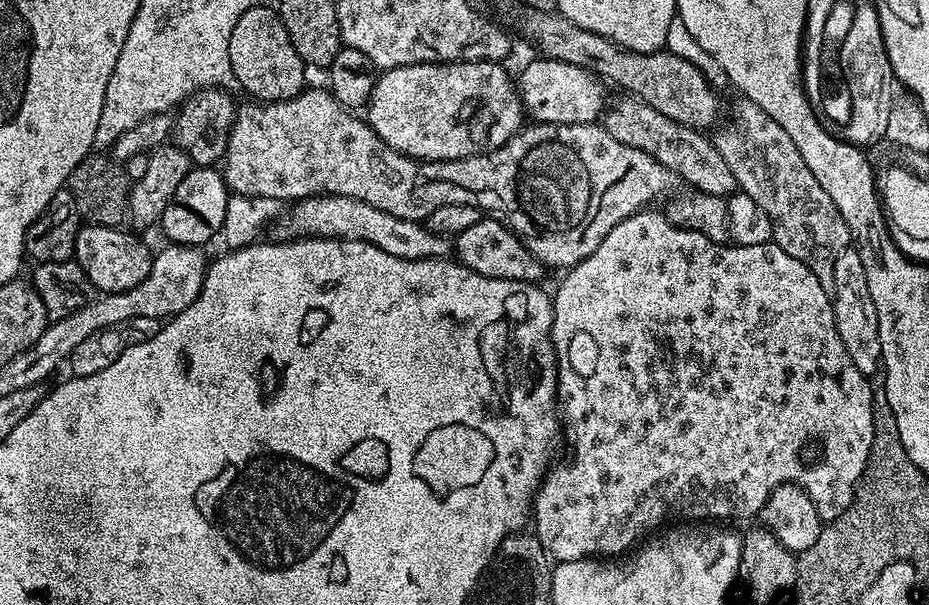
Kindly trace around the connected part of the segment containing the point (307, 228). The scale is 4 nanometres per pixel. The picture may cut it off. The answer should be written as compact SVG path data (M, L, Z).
M305 195L293 206L289 216L284 214L279 217L275 228L277 241L309 236L361 240L386 250L386 254L394 254L398 258L407 260L441 258L440 256L446 255L447 252L449 255L454 248L453 241L449 237L431 232L427 223L406 218L394 218L394 214L386 214L386 210L378 210L378 206L370 206L370 202L362 202L353 196Z

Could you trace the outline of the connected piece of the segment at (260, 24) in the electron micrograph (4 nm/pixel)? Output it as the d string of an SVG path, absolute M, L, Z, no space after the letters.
M275 7L251 8L234 22L234 34L230 34L230 66L235 83L240 83L252 95L249 97L260 102L292 100L306 88L304 59L294 50L294 42L290 42L290 34L286 34L286 26L282 26Z

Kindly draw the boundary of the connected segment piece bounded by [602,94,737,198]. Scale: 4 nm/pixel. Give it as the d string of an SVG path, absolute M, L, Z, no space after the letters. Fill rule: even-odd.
M624 94L621 97L602 116L602 127L610 134L610 138L618 138L618 142L650 154L650 158L662 162L662 166L666 166L673 176L683 183L685 180L689 189L725 198L737 191L736 179L734 174L730 174L730 166L726 166L726 158L722 158L715 143L709 137L707 140L704 137L707 135L701 129L682 126L674 122L674 118L666 118L666 114L661 114L659 110L654 110L654 106L634 96Z

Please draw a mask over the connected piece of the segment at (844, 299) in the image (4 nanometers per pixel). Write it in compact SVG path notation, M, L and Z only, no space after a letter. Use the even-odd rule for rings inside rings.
M849 246L832 257L831 268L830 295L842 346L846 346L846 354L854 358L854 366L858 366L864 376L870 377L881 367L882 342L878 338L878 310L874 306L874 298L870 298L870 286L866 283L866 266L862 266L862 258L855 247Z

